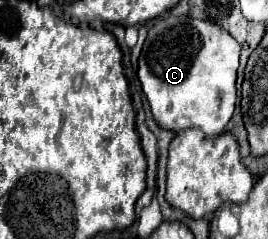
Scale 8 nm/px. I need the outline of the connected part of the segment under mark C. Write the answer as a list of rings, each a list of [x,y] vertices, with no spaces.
[[[169,16],[155,22],[137,70],[155,122],[171,132],[201,128],[207,140],[219,136],[235,110],[239,52],[239,42],[213,22],[191,16]]]

